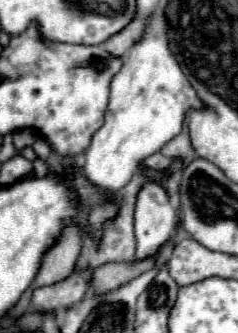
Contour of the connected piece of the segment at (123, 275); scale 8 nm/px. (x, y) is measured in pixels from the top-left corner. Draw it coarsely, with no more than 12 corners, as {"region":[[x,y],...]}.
{"region":[[161,250],[145,260],[107,262],[93,270],[95,294],[109,292],[151,270]]}

